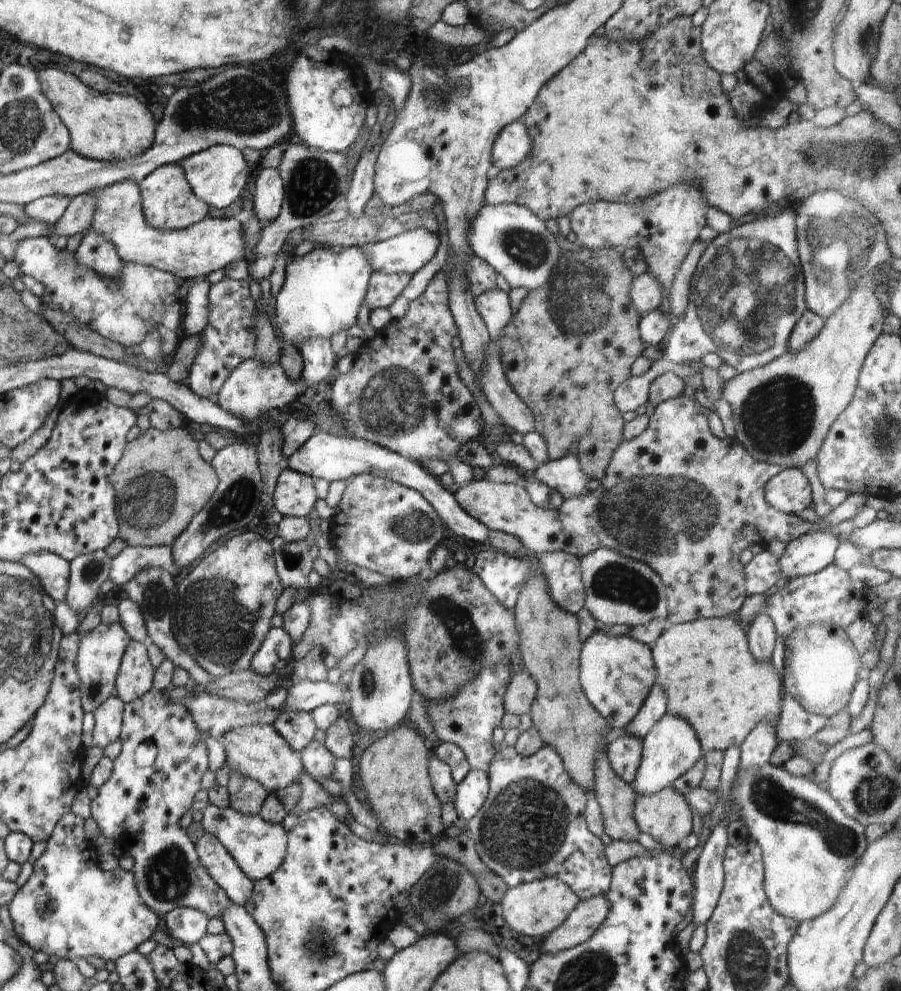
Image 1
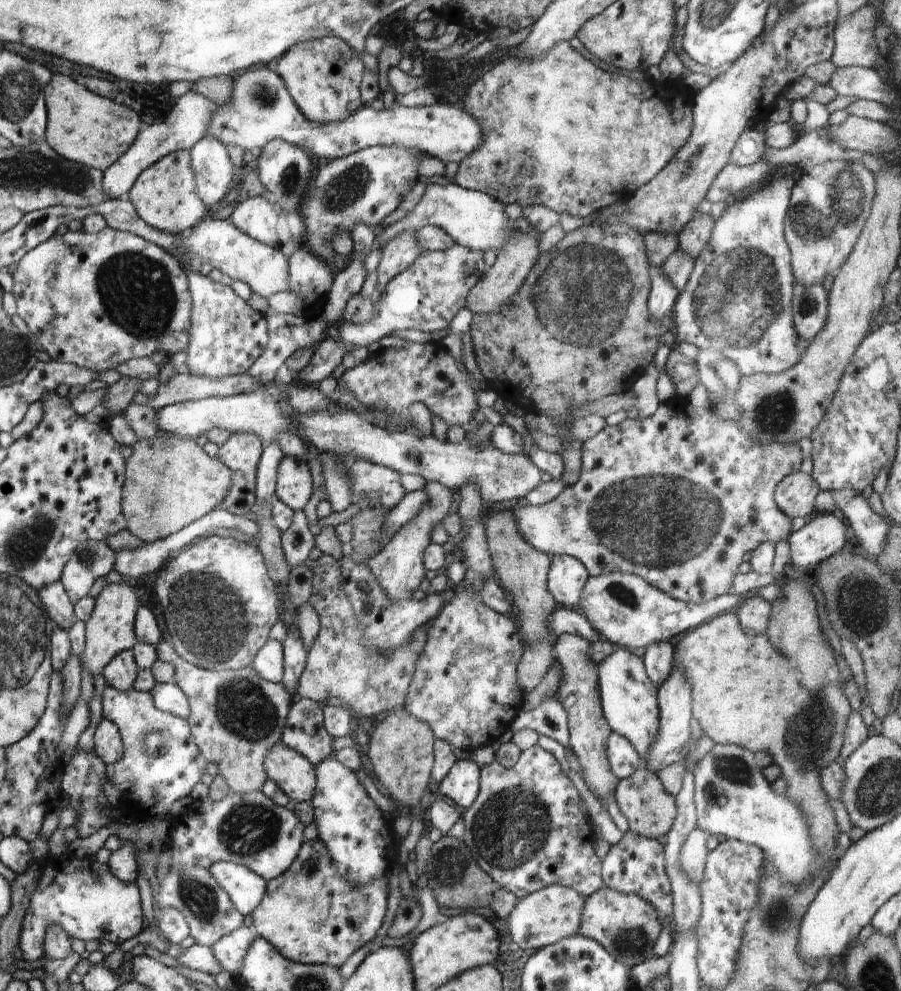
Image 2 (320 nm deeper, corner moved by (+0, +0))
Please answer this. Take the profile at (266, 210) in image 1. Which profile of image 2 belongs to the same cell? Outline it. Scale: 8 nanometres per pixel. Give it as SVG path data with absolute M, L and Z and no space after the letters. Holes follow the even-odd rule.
M254 196L238 204L229 217L237 230L252 236L267 246L278 248L277 222L279 216L273 209L270 197Z

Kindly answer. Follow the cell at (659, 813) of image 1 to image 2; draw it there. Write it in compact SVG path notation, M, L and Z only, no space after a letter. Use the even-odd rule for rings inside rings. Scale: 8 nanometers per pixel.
M639 767L632 776L618 782L614 790L614 800L628 821L630 831L635 834L662 840L674 824L677 814L675 798L664 789L656 772L646 767Z

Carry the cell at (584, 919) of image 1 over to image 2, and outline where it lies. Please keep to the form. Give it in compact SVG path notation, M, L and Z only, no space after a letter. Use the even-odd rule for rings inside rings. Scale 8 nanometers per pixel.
M604 886L585 900L578 935L600 942L616 960L630 967L655 956L654 945L663 928L657 911L636 894L622 894Z

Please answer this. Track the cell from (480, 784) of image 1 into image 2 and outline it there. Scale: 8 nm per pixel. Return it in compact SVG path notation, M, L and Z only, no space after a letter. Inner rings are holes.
M471 758L458 759L448 776L439 783L440 796L452 800L460 808L470 809L479 794L480 769Z

